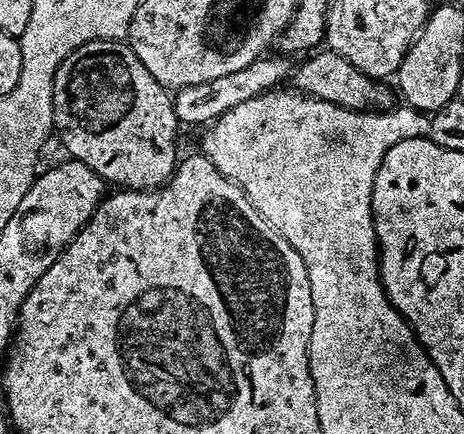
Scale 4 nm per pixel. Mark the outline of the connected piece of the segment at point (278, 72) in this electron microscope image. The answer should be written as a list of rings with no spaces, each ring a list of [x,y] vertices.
[[[275,55],[250,62],[250,66],[238,70],[238,74],[226,74],[224,78],[214,78],[214,82],[202,82],[198,86],[186,86],[179,89],[174,96],[177,121],[181,125],[204,123],[207,125],[209,122],[215,122],[225,116],[234,106],[238,106],[242,102],[250,102],[250,98],[273,91],[279,85],[276,84],[279,80],[287,81],[289,79],[294,68],[293,61],[288,61],[291,59],[287,55]]]

